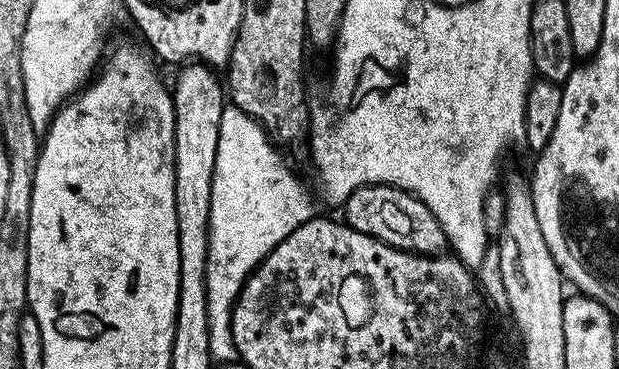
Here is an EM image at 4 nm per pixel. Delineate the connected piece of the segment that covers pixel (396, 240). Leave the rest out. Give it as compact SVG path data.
M368 184L359 186L341 207L346 225L357 232L365 232L398 250L408 250L411 254L435 256L439 249L447 246L447 237L433 212L420 198L403 190L400 186Z

